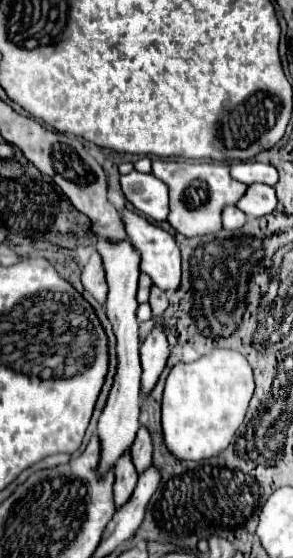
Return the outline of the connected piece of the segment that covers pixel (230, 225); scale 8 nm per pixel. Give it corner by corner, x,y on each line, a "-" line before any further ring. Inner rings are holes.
227,206
223,210
223,228
225,230
237,230
247,222
247,216
237,206

